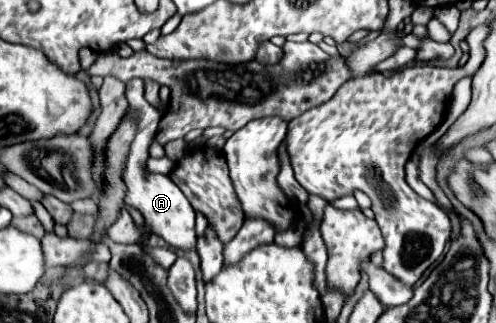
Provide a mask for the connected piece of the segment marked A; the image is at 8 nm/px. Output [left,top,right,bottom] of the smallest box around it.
[123,81,197,251]

